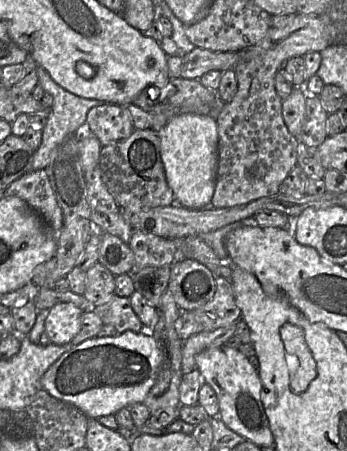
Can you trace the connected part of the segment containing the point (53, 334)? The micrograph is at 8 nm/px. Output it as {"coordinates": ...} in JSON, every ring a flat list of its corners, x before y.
{"coordinates":[[59,303,48,310,45,333,51,343,66,345,81,329,83,310,72,303]]}

